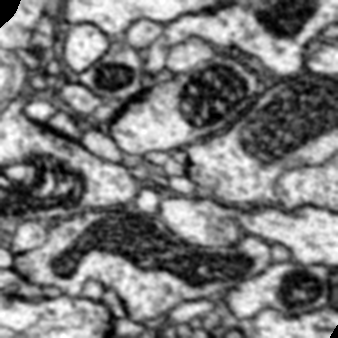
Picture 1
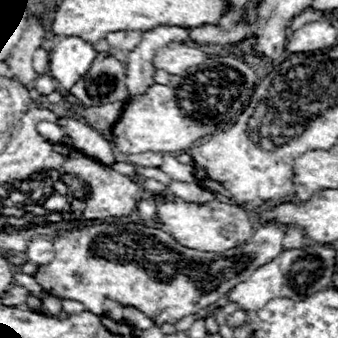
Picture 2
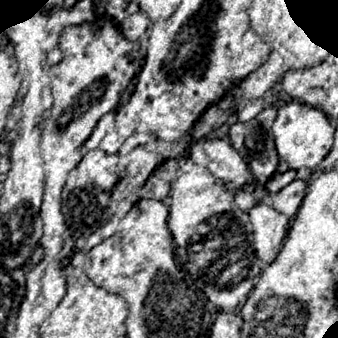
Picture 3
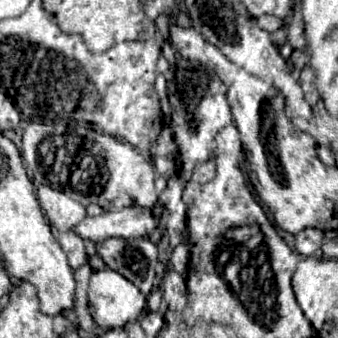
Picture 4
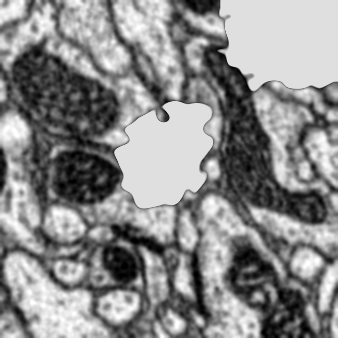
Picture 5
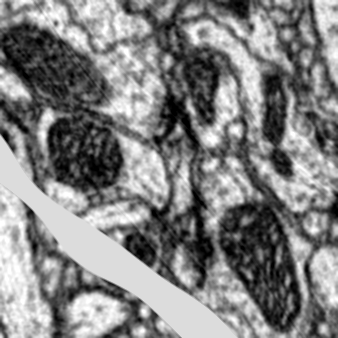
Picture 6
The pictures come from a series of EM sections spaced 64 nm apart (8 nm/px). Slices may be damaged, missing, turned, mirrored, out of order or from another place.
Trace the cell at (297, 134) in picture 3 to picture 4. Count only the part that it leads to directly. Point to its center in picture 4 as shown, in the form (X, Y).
(113, 301)

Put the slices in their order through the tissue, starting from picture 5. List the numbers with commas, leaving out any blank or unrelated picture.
5, 1, 2, 6, 4, 3

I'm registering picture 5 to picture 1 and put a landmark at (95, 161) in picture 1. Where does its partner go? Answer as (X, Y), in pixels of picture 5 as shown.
(202, 235)

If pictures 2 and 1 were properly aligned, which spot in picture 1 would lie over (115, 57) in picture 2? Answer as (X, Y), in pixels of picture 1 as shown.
(135, 53)

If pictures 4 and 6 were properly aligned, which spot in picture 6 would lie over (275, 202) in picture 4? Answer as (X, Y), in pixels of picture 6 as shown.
(280, 185)

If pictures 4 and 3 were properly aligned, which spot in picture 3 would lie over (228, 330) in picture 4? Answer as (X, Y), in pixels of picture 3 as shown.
(252, 16)

